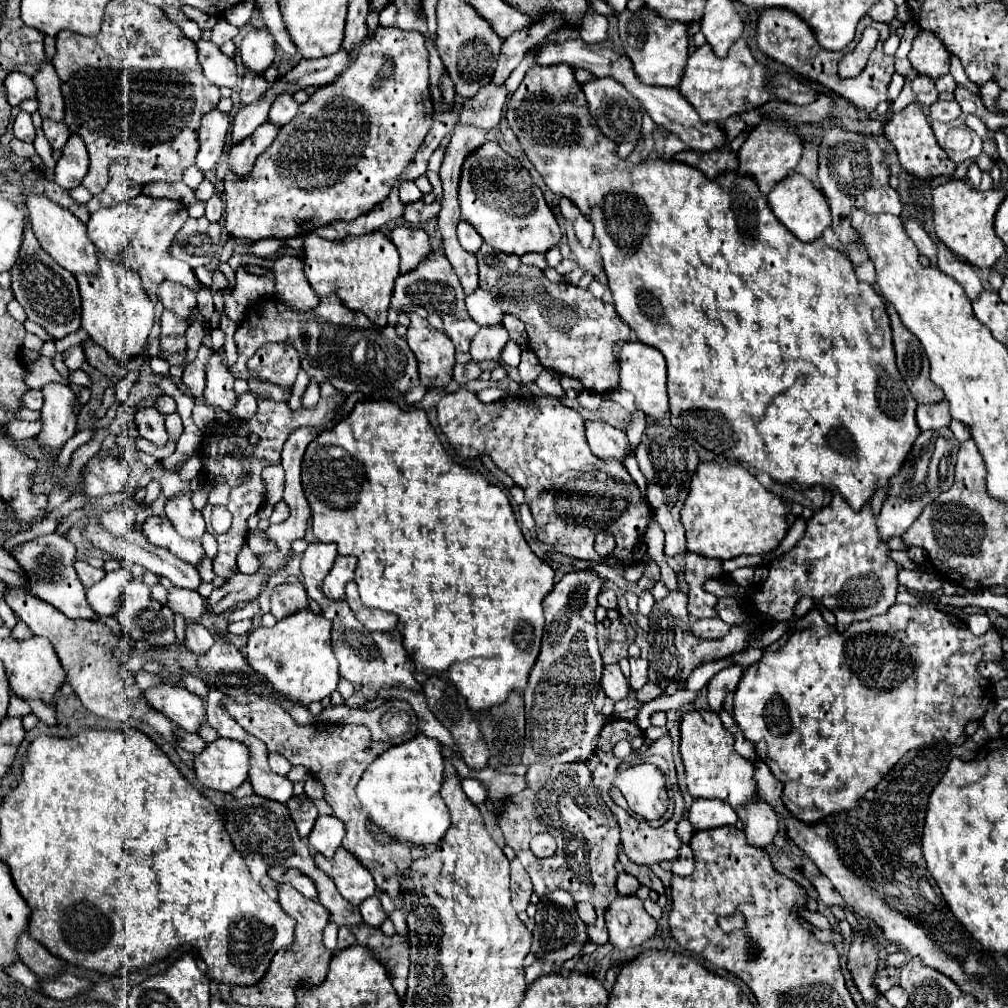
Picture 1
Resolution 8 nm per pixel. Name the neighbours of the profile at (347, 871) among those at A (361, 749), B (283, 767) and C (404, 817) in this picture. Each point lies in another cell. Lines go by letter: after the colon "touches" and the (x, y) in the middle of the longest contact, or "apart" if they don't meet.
A: touches (362, 864)
B: apart
C: apart

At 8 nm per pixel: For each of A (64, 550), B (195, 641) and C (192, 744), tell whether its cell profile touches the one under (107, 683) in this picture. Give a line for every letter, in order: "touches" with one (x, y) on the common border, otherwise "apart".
A: touches (54, 606)
B: apart
C: touches (176, 737)

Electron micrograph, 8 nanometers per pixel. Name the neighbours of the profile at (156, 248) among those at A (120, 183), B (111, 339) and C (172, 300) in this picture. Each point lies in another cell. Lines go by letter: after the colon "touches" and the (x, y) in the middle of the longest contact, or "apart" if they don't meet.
A: touches (115, 204)
B: touches (136, 272)
C: touches (175, 282)

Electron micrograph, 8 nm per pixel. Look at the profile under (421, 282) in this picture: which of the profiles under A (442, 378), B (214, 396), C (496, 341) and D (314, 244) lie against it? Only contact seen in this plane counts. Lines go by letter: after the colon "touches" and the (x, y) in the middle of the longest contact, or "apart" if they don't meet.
A: touches (451, 340)
B: apart
C: touches (473, 338)
D: touches (392, 290)

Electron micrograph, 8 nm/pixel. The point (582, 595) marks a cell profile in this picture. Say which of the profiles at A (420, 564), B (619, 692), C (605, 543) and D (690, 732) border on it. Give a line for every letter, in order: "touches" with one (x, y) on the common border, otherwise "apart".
A: touches (541, 636)
B: touches (601, 676)
C: apart
D: apart

